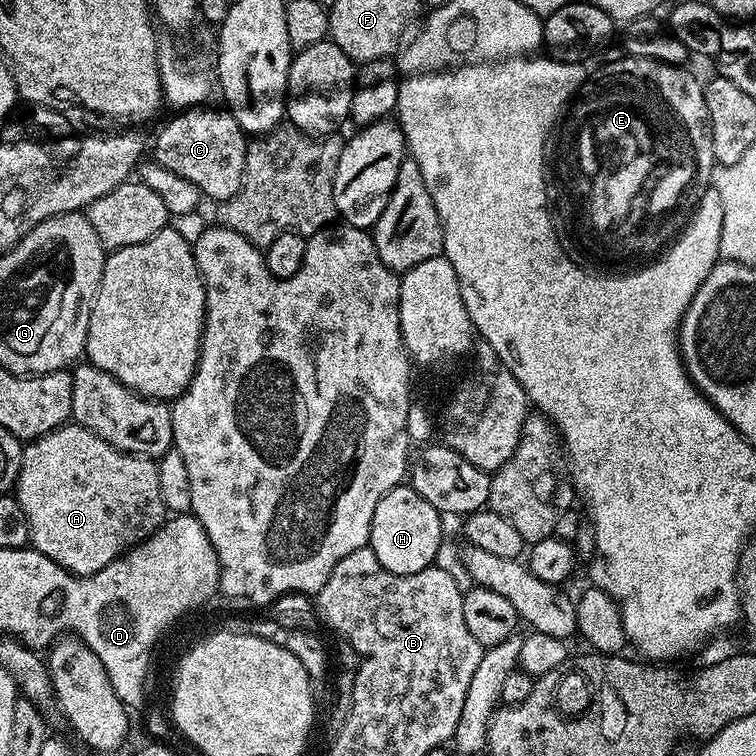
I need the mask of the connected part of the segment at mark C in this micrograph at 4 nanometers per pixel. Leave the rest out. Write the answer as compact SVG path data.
M209 106L186 108L176 116L156 136L155 163L174 170L186 182L198 186L201 197L208 196L215 202L223 202L240 193L242 174L246 166L246 150L249 137L238 126L231 112Z

